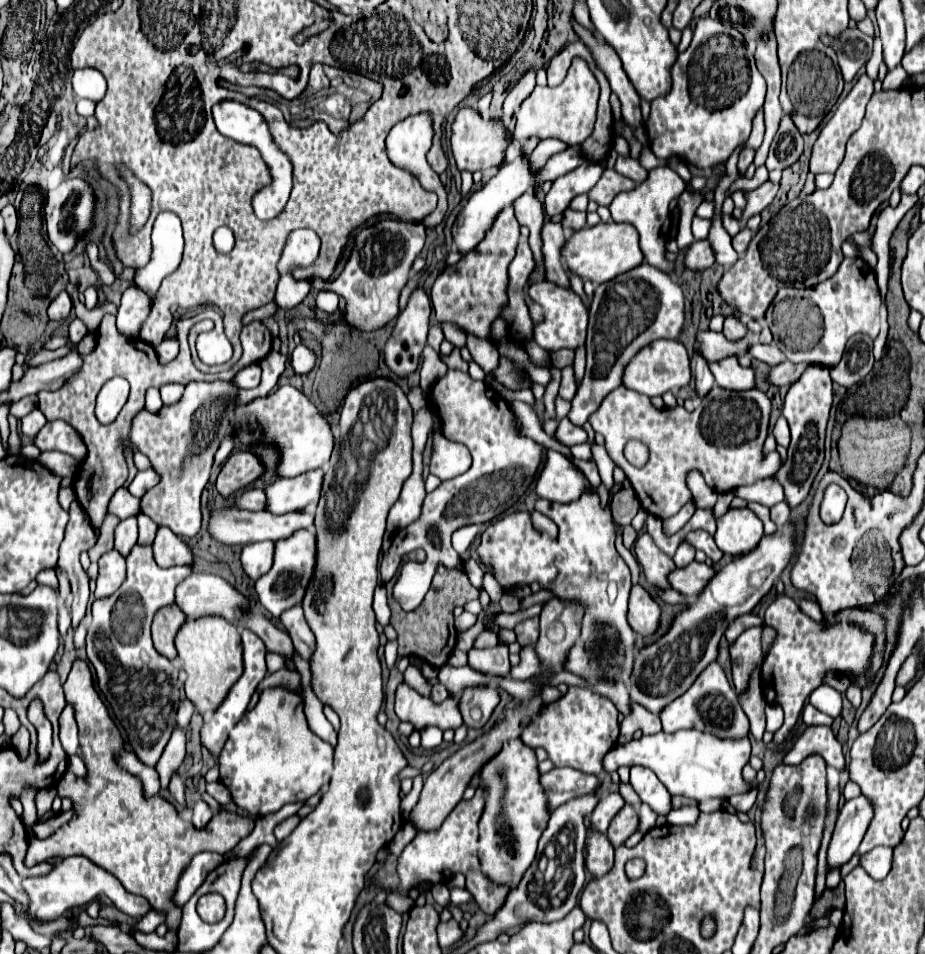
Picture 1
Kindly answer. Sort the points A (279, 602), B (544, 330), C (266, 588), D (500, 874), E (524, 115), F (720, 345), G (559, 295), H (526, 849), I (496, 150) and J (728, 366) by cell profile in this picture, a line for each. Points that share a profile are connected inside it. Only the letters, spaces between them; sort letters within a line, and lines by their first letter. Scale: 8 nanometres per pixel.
A C
B G
D H
E
F
I
J

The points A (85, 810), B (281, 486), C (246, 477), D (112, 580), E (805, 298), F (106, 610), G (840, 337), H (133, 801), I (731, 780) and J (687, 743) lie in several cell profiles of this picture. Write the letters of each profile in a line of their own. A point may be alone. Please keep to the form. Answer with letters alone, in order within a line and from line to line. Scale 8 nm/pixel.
A H
B
C
D
E G
F
I J

